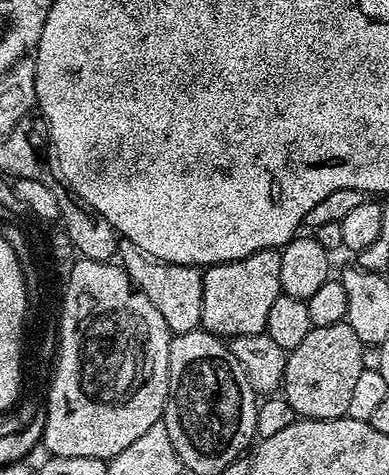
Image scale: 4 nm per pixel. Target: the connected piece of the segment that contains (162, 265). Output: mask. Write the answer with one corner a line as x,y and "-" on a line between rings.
121,240
118,245
118,261
126,271
126,275
140,292
158,307
158,315
166,319
168,332
189,333
201,328
200,316
202,315
202,283
204,274
195,265
175,265
169,261
159,261
144,253
138,243

